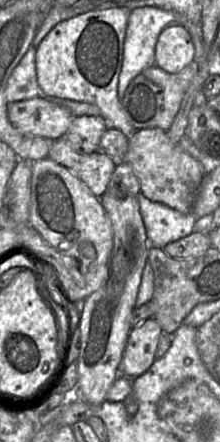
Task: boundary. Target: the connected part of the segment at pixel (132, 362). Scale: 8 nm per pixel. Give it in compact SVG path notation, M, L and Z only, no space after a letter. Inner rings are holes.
M154 318L131 328L119 364L119 375L135 379L145 373L155 361L155 351L162 330Z

